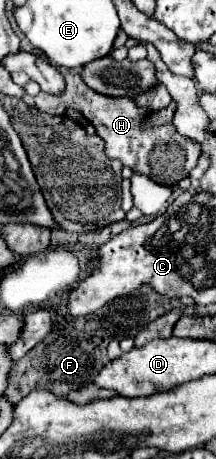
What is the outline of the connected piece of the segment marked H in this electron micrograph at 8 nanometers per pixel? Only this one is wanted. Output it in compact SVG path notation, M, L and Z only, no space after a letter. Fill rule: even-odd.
M66 73L64 81L66 81L66 87L60 95L38 93L32 99L30 95L24 95L22 101L26 105L32 103L32 107L36 107L38 111L44 111L53 116L64 115L68 107L78 109L88 119L88 123L96 127L96 133L104 139L106 155L110 159L122 161L122 165L128 165L132 171L140 171L148 175L156 183L176 185L180 179L188 177L188 173L196 167L198 157L200 157L200 145L188 137L182 137L172 123L146 125L146 119L152 115L148 113L148 109L138 107L134 99L130 97L106 97L106 95L94 93L76 73Z

